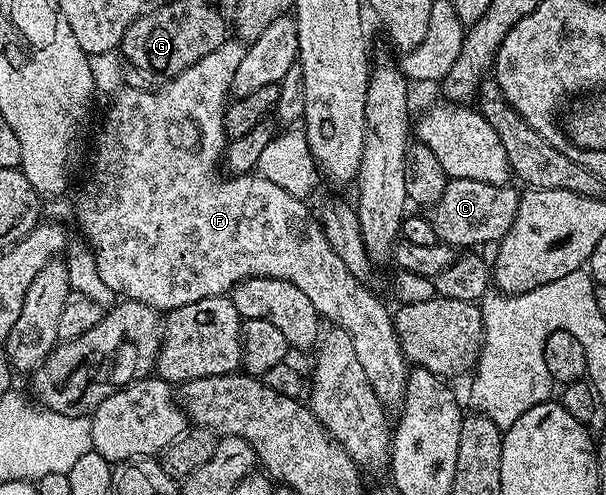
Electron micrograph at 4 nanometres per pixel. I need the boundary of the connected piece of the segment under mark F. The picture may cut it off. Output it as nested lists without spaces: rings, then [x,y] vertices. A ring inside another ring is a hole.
[[[238,38],[225,40],[222,46],[211,54],[206,54],[205,58],[200,58],[194,66],[190,66],[184,72],[179,72],[171,77],[160,89],[152,88],[129,88],[124,86],[111,97],[112,105],[108,108],[108,113],[104,116],[104,125],[100,128],[100,133],[96,136],[96,161],[92,164],[92,180],[88,180],[80,188],[80,193],[74,200],[74,220],[80,223],[83,237],[95,251],[98,272],[102,276],[103,282],[114,294],[129,300],[137,300],[146,306],[157,310],[171,310],[178,306],[190,306],[190,302],[198,302],[202,298],[211,296],[222,296],[231,293],[237,284],[243,280],[248,280],[251,276],[265,276],[266,278],[282,278],[286,282],[294,282],[310,302],[314,302],[314,310],[325,321],[339,326],[350,334],[350,342],[354,342],[354,350],[358,353],[358,362],[362,365],[362,370],[366,373],[366,378],[370,378],[370,384],[374,386],[374,394],[383,402],[385,409],[396,410],[403,405],[404,391],[410,365],[402,354],[402,346],[398,342],[396,333],[396,322],[393,313],[388,312],[388,308],[371,292],[368,288],[363,288],[361,281],[350,270],[346,270],[346,262],[334,254],[330,247],[330,242],[326,242],[324,227],[320,225],[319,219],[315,215],[308,213],[308,204],[305,201],[294,198],[294,194],[286,194],[282,186],[274,186],[265,176],[259,174],[249,174],[239,177],[238,182],[222,177],[216,173],[216,167],[221,167],[224,150],[226,147],[226,137],[224,134],[224,110],[230,103],[230,95],[234,75],[238,70],[239,63],[245,57],[247,47]]]

